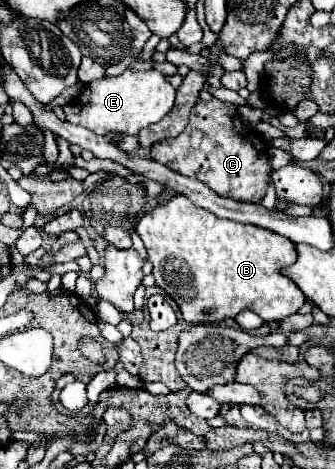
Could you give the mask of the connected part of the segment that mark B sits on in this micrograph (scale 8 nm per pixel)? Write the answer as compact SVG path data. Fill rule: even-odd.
M175 196L167 204L157 204L153 212L145 214L139 220L137 234L141 236L147 248L147 258L153 264L155 284L177 302L185 322L191 324L221 322L225 318L235 318L241 310L253 310L265 322L273 322L295 314L305 304L303 292L279 272L281 266L293 264L297 258L295 244L289 238L283 238L281 234L261 230L259 226L217 218L215 214L197 208L195 204L189 202L189 198L183 196Z

